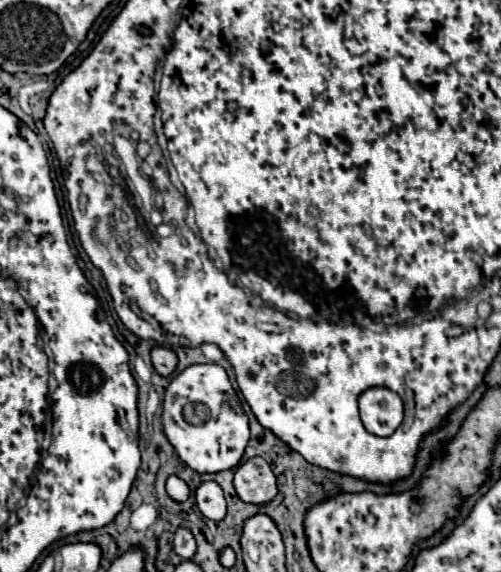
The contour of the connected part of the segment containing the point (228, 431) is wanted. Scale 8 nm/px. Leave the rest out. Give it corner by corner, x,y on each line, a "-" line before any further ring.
192,364
170,382
164,398
162,426
180,460
200,474
234,468
250,439
248,416
226,370
218,364

